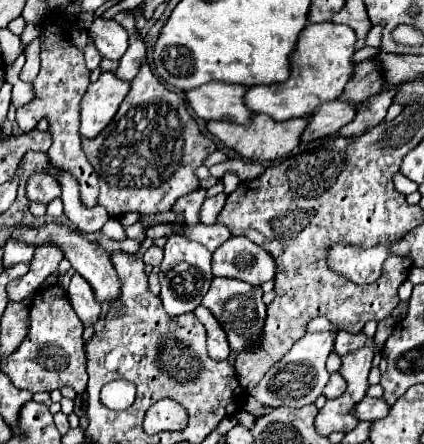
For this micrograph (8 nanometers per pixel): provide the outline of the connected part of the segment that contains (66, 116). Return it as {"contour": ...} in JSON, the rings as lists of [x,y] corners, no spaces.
{"contour":[[[58,20],[46,30],[46,38],[42,40],[42,52],[40,52],[40,72],[38,72],[36,80],[32,82],[34,92],[36,92],[36,102],[18,108],[16,120],[18,120],[20,130],[24,133],[33,130],[42,118],[46,117],[50,120],[50,132],[54,138],[52,146],[48,150],[50,164],[54,168],[58,168],[60,172],[70,172],[76,178],[76,182],[80,186],[82,204],[92,208],[98,204],[98,176],[82,152],[80,134],[78,134],[80,102],[90,84],[90,70],[84,64],[82,52],[78,52],[72,46],[70,38],[66,38],[66,34],[64,34],[66,28],[68,28],[68,24]]]}

